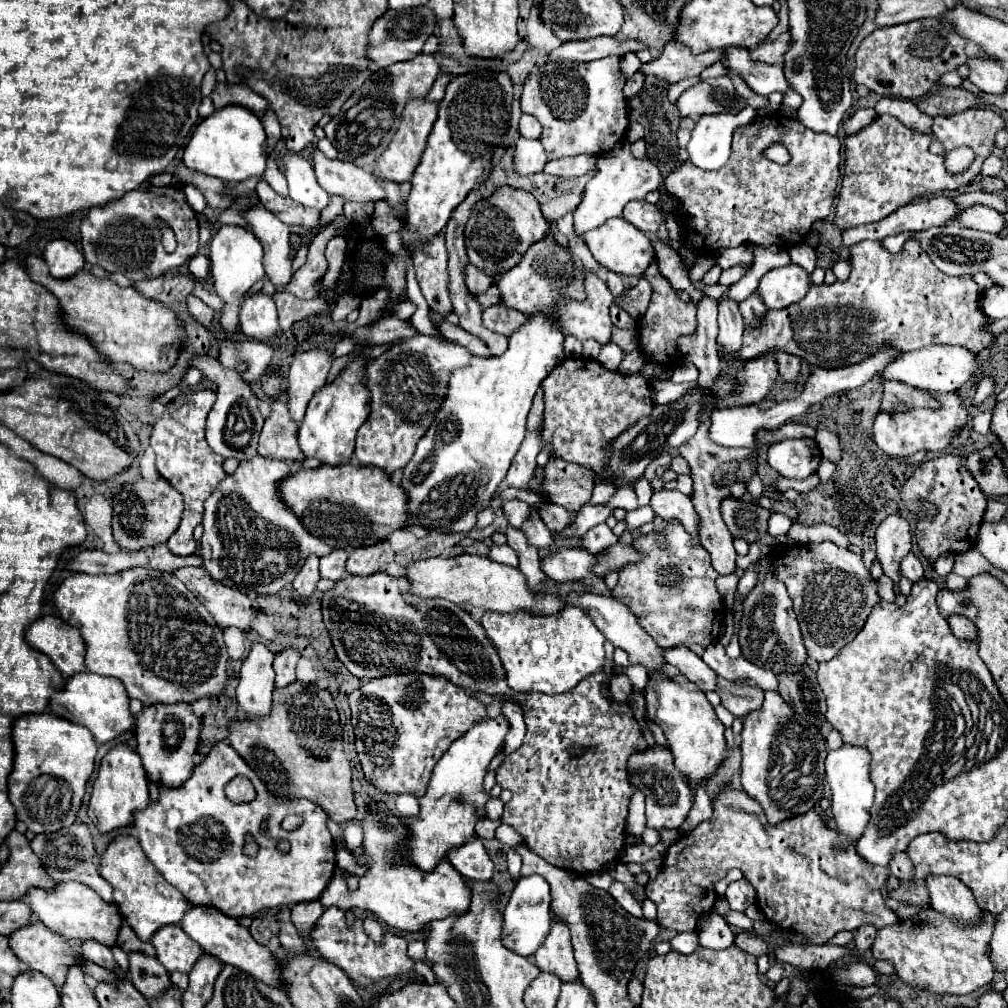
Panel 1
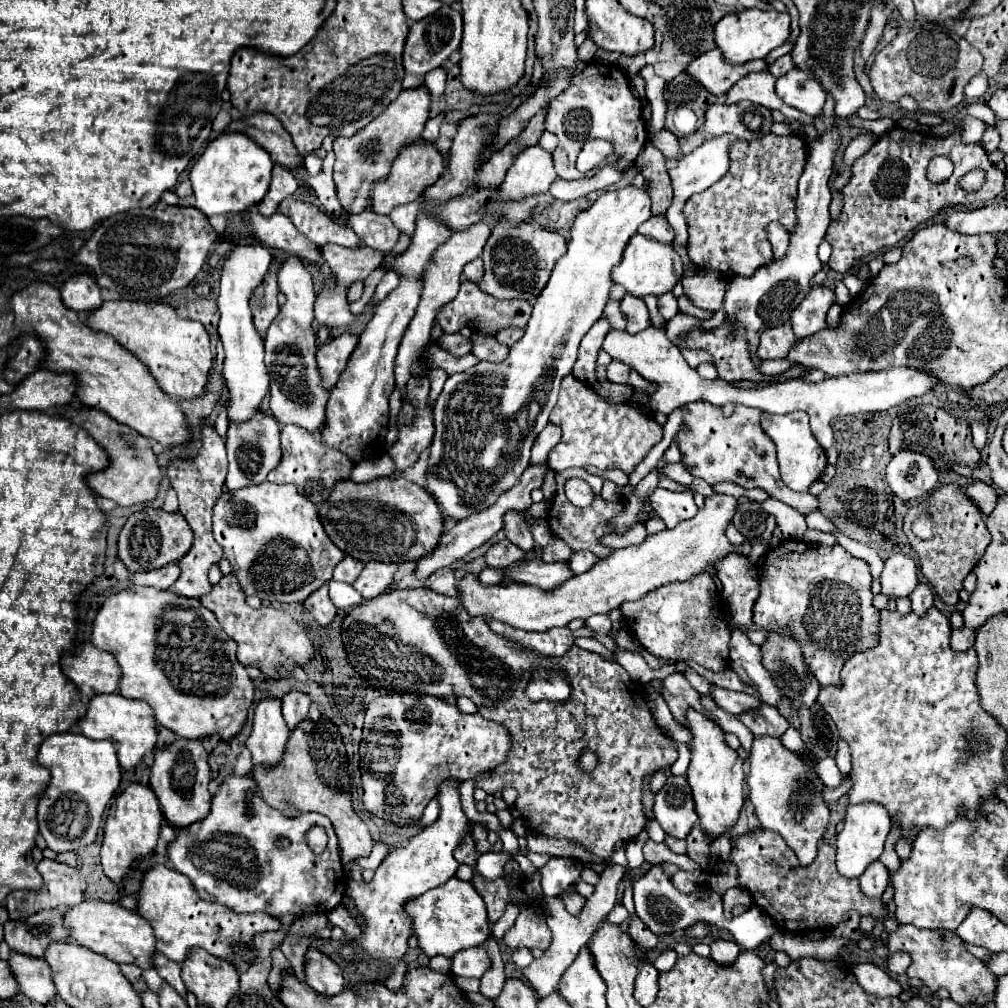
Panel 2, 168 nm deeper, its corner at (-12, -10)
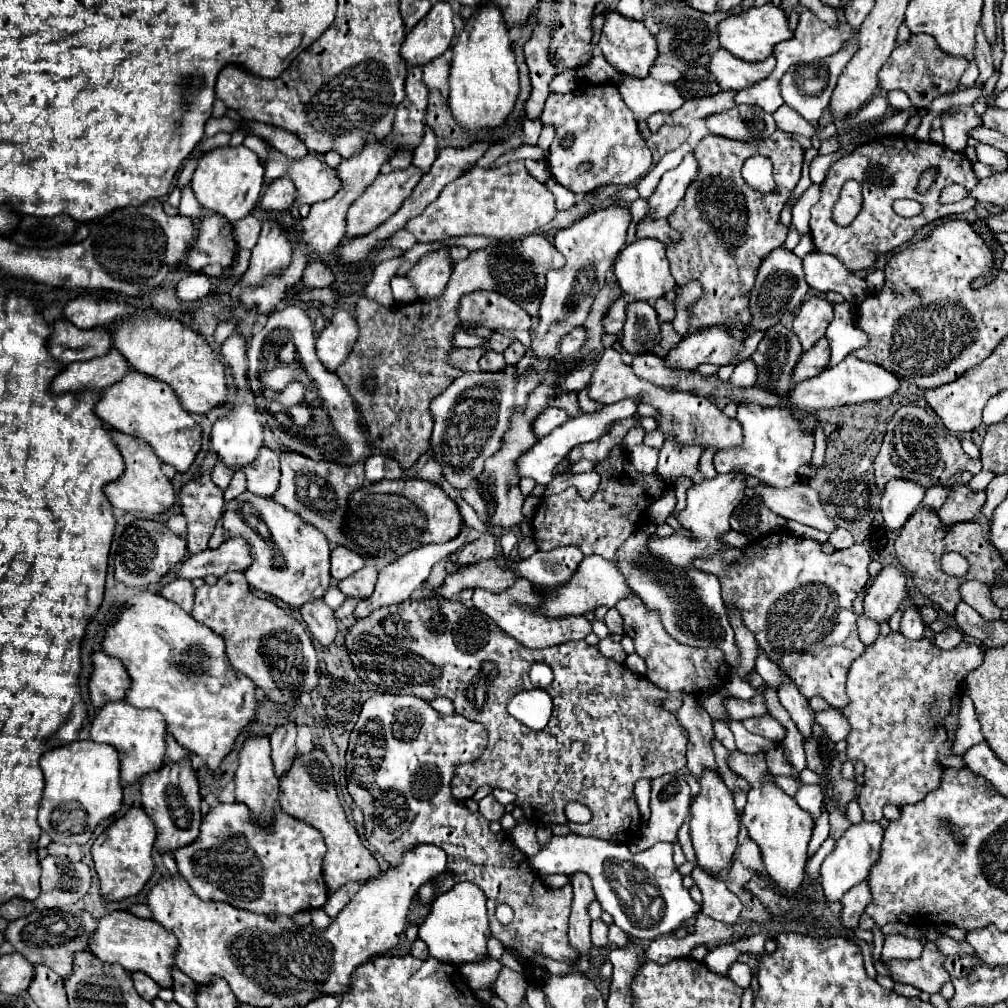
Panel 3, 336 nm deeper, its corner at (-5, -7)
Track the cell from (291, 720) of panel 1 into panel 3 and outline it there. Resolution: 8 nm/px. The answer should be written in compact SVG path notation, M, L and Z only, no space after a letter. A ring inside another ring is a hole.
M319 746L313 748L305 756L297 756L291 770L281 778L279 808L285 814L293 816L295 820L309 824L323 834L323 840L327 844L327 854L323 860L323 874L325 874L325 884L329 892L335 892L337 888L341 888L343 884L351 880L363 884L381 874L375 856L361 844L355 828L349 824L345 816L345 810L335 792L331 762Z

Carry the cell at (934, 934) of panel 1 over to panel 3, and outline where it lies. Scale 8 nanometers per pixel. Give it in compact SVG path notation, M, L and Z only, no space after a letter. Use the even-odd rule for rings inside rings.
M925 942L923 956L917 960L889 960L885 962L889 970L889 978L893 982L903 982L919 988L921 992L935 994L941 990L945 982L951 980L951 976L943 968L945 956L931 944Z

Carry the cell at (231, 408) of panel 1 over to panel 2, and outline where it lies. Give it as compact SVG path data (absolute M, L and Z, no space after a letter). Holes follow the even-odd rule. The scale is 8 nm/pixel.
M258 411L252 423L230 423L228 425L228 433L226 433L226 451L228 451L228 463L230 463L228 477L226 477L228 489L236 491L242 487L266 481L266 475L280 461L278 437L280 437L280 425L276 423L276 419L272 419L272 415L264 411Z

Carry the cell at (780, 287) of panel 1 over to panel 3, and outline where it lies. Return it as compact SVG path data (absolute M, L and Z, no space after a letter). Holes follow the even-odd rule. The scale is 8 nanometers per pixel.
M811 296L799 306L797 316L793 320L793 332L801 340L803 352L813 348L817 340L825 336L825 330L831 324L831 320L833 320L833 306L819 296Z

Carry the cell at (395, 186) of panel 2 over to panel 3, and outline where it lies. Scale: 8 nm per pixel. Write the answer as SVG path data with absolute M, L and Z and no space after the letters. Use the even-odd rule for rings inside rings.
M409 166L407 170L393 170L389 174L379 174L373 184L369 184L369 188L353 202L353 206L347 212L347 226L345 226L345 236L347 238L355 238L355 236L367 236L369 232L373 232L377 226L381 226L389 216L393 216L403 200L409 196L409 192L413 192L413 188L419 184L421 180L421 170L415 166Z

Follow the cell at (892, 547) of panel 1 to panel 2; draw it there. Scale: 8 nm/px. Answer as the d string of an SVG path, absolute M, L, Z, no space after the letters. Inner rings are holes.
M906 553L892 555L884 565L880 585L882 593L888 597L908 597L918 585L918 567L914 559Z

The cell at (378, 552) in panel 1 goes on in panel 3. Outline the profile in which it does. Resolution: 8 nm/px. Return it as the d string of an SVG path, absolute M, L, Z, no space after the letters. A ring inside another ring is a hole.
M367 564L359 572L341 580L337 586L347 598L363 598L365 600L373 594L375 582L377 582L377 568L373 564Z

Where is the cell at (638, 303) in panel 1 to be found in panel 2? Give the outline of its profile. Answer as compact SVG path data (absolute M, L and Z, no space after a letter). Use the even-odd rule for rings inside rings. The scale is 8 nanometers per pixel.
M668 291L668 295L658 297L658 313L664 319L670 319L674 313L678 313L678 299L672 291Z

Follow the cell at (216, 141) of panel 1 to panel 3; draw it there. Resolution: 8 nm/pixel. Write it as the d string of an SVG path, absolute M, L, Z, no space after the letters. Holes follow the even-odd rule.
M245 146L237 148L217 148L205 156L199 158L199 166L191 178L191 186L195 192L195 198L203 208L209 208L221 216L225 216L229 222L241 220L251 214L255 208L261 188L263 188L263 166L257 160L257 154L251 152Z

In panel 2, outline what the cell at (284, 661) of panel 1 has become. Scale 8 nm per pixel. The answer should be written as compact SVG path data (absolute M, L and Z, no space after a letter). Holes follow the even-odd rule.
M288 691L282 699L282 715L290 729L294 729L302 719L308 717L310 697L302 691Z

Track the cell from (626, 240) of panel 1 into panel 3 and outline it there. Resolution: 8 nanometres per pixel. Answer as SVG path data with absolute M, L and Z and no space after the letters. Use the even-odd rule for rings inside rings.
M635 240L625 246L615 262L615 276L621 290L637 300L661 298L665 292L675 288L675 280L669 272L669 262L665 256L665 246L659 240Z

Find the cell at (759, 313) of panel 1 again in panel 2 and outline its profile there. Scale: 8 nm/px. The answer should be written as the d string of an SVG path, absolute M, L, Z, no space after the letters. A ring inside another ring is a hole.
M788 323L780 327L768 327L760 331L760 343L756 355L760 359L786 359L786 353L794 347L794 333Z

